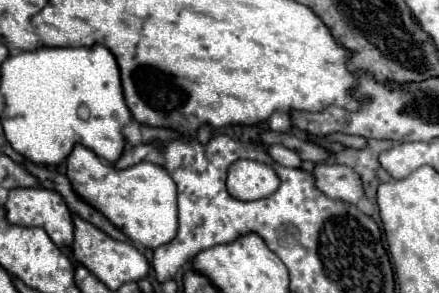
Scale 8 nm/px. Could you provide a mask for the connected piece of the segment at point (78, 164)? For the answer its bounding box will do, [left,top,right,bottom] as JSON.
[65,144,177,250]

